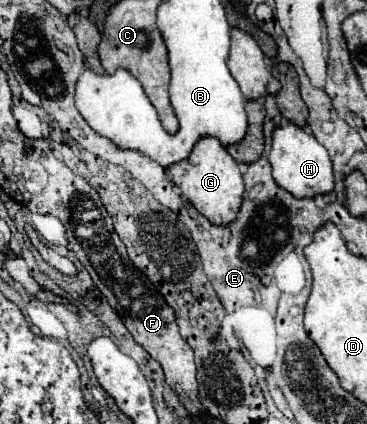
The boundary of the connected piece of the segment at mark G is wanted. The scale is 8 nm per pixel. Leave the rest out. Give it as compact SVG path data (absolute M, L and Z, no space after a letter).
M204 136L192 148L190 156L184 162L176 162L166 168L170 180L182 190L182 194L192 202L192 206L204 214L212 224L230 224L242 204L244 182L238 162L228 154L228 150L220 144L218 138Z

